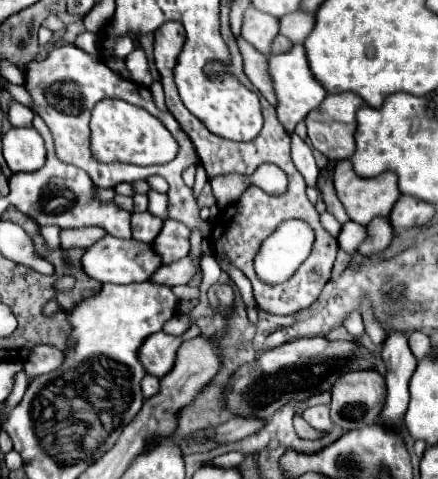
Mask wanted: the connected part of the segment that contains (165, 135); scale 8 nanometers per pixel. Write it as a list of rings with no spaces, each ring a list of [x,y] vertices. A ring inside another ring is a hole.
[[[103,99],[91,117],[91,151],[99,161],[121,161],[133,165],[163,165],[175,159],[179,145],[165,125],[143,107],[121,99]]]

